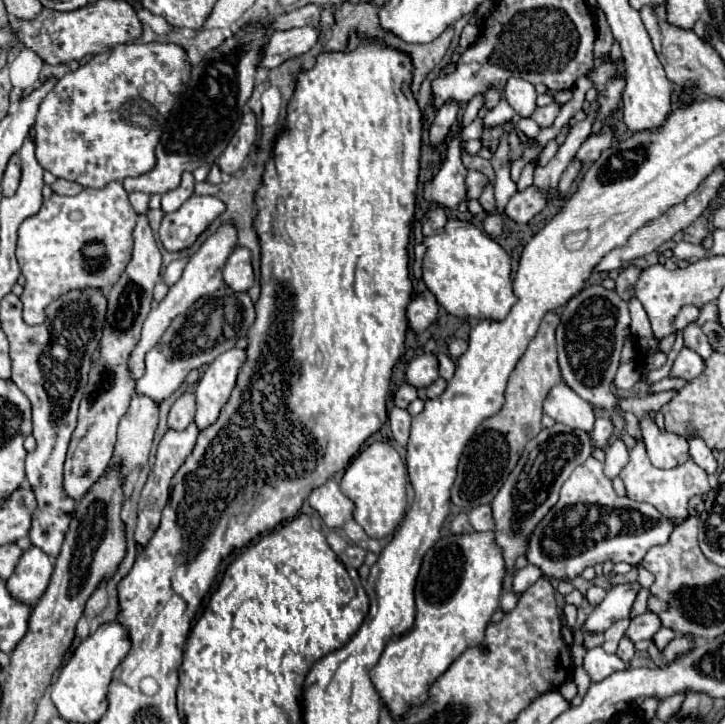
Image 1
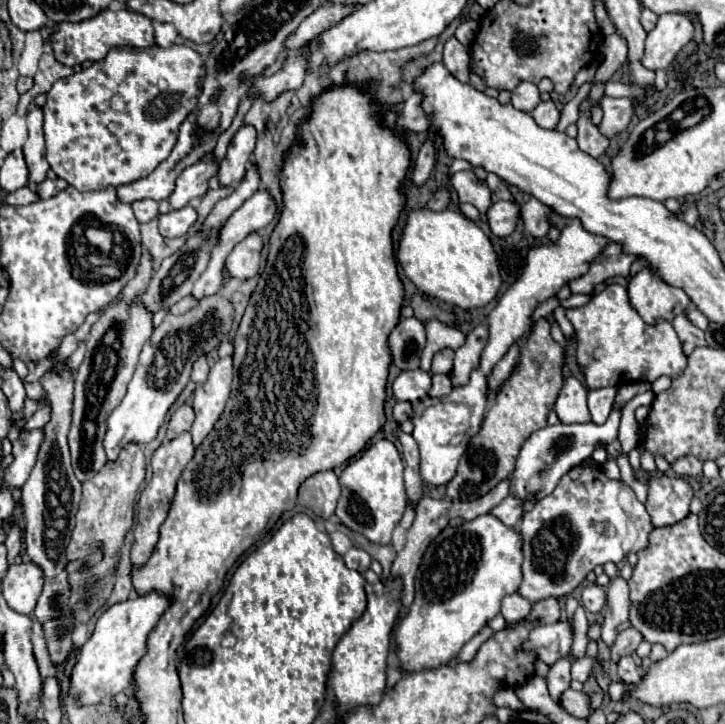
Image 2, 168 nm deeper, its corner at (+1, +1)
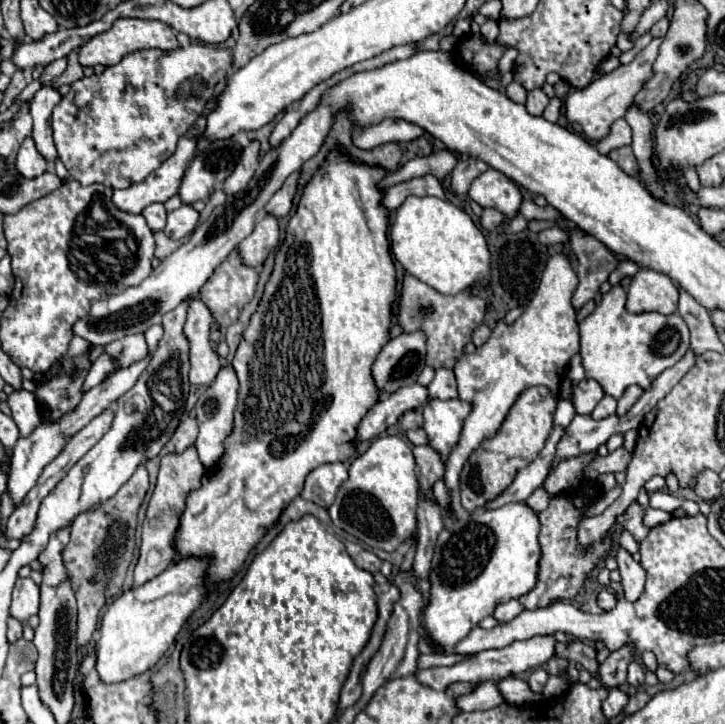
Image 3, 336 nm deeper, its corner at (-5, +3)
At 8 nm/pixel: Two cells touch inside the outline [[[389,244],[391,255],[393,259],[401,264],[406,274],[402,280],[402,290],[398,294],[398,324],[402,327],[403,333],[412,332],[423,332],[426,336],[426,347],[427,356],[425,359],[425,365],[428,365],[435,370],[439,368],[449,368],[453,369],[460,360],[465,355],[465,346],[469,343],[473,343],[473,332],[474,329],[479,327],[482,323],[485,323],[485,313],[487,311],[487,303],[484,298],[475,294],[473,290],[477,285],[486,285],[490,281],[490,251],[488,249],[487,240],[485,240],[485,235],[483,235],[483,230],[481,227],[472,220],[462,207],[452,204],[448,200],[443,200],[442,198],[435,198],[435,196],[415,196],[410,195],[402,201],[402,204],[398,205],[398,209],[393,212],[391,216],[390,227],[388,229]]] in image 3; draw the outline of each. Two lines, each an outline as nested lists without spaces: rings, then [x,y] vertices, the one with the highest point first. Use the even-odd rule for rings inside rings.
[[[410,195],[398,205],[398,209],[391,216],[388,229],[389,244],[393,259],[401,264],[406,273],[412,274],[429,284],[441,294],[455,295],[466,288],[486,285],[490,281],[490,251],[481,227],[472,220],[462,207],[452,204],[448,200],[435,196]]]
[[[409,273],[404,275],[401,289],[396,299],[398,324],[402,327],[402,332],[423,332],[426,336],[425,365],[434,368],[434,371],[439,368],[453,369],[458,360],[464,357],[465,346],[473,343],[474,329],[485,323],[486,300],[476,295],[473,287],[455,295],[441,294]]]

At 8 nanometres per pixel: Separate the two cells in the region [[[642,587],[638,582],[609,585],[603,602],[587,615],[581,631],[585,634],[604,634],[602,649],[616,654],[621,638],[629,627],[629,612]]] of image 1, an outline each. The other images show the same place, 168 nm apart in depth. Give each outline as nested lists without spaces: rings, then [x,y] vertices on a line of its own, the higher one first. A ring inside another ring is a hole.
[[[638,582],[609,585],[605,599],[587,615],[581,631],[585,634],[605,634],[612,623],[629,618],[631,606],[641,588]]]
[[[629,618],[620,619],[620,621],[612,623],[611,627],[605,631],[605,643],[603,643],[602,649],[604,649],[606,653],[616,654],[621,638],[623,638],[629,624]]]

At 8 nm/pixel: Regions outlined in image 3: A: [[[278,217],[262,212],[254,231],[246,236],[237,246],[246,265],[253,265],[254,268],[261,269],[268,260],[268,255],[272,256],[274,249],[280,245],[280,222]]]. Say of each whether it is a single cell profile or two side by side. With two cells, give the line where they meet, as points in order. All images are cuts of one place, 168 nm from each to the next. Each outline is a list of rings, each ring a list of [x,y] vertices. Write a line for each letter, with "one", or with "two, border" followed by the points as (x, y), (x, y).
A: one

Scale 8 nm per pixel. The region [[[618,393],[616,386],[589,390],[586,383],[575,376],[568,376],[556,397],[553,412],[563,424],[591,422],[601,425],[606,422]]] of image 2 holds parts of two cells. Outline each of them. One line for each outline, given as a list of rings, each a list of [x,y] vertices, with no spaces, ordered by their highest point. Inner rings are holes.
[[[568,376],[556,397],[553,412],[558,421],[563,424],[576,424],[591,422],[591,415],[587,405],[589,389],[586,383],[575,376]]]
[[[605,386],[596,390],[589,390],[587,395],[587,405],[593,424],[601,425],[606,422],[608,415],[614,406],[614,401],[618,393],[616,386]]]

